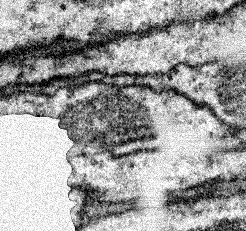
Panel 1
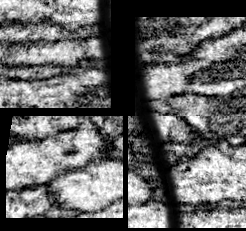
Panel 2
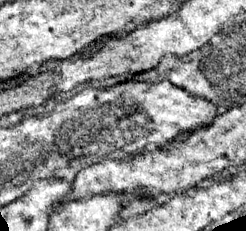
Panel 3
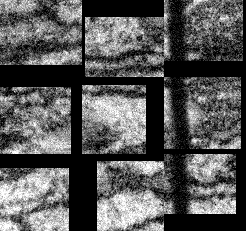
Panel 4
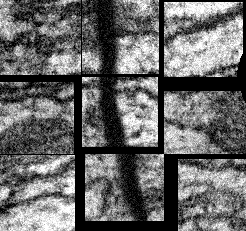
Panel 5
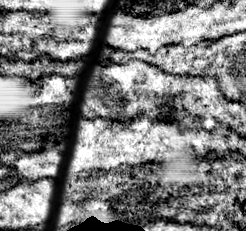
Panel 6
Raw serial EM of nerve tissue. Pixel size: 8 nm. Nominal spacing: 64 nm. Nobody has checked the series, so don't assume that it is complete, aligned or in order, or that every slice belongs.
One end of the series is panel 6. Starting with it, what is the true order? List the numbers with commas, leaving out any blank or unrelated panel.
6, 5, 1, 3, 2, 4

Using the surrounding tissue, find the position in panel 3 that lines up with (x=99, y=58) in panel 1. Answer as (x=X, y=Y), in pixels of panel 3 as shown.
(x=88, y=64)

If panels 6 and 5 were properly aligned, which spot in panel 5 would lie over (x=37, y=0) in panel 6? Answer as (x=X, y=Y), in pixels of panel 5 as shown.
(x=47, y=16)

